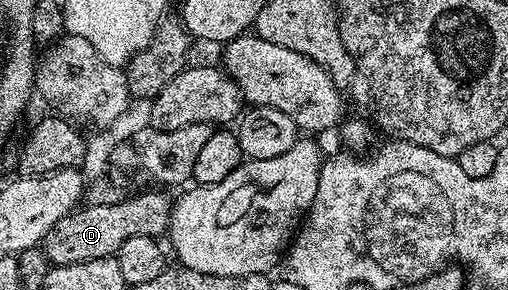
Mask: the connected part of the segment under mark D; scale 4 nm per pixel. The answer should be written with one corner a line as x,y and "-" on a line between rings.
168,191
145,192
142,196
126,195
119,202
114,204
89,204
78,207
76,210
68,212
51,230
47,230
45,239
41,241
40,248
47,254
50,265
58,264
78,264
79,262
91,262
95,258
116,257
119,246
127,242
127,238
139,238
140,236
164,237
169,231
169,219
173,213
172,195
168,196

